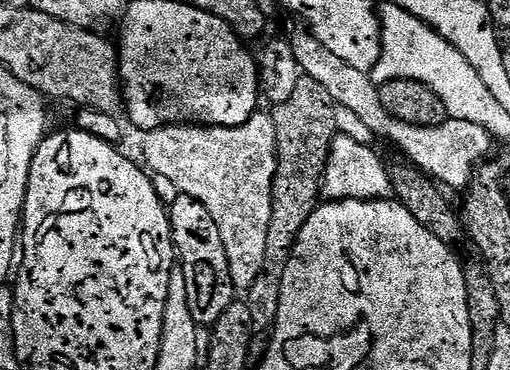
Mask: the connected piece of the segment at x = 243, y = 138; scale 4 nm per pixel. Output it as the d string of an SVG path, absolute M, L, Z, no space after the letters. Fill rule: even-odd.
M258 111L242 125L170 123L158 125L156 129L150 129L144 134L144 164L154 174L157 172L159 176L166 177L187 196L202 201L205 204L202 205L204 212L221 228L229 274L233 280L233 288L237 291L247 291L258 281L263 259L267 255L267 231L273 218L273 180L277 175L277 124L264 111Z

